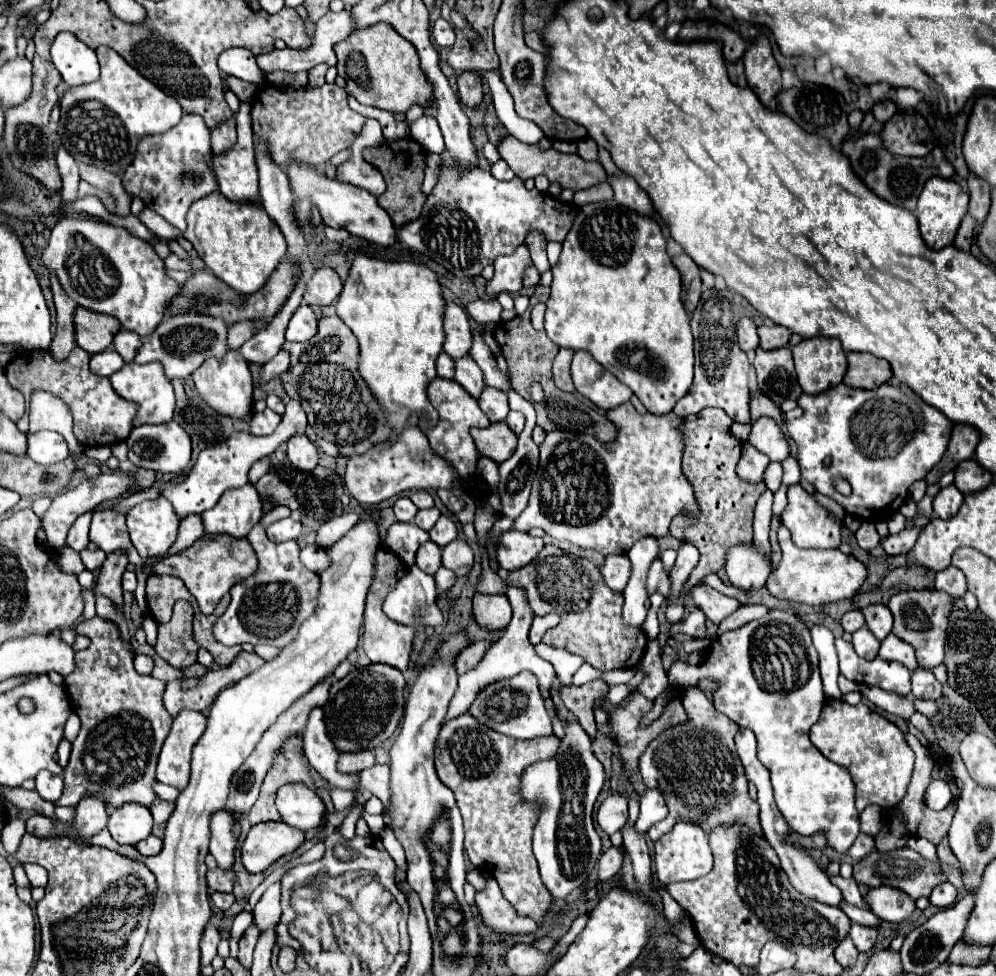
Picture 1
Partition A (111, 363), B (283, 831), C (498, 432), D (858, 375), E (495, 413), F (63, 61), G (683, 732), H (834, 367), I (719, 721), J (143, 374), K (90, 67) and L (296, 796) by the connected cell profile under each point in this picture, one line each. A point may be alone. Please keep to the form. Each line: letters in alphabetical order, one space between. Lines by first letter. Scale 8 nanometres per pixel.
A
B
C
D
E
F K
G I
H
J
L

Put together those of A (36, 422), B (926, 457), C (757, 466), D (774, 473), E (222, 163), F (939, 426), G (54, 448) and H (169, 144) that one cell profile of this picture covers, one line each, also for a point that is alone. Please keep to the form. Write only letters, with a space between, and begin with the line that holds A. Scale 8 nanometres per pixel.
A
B F
C
D
E
G
H

